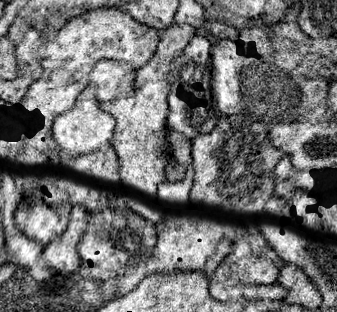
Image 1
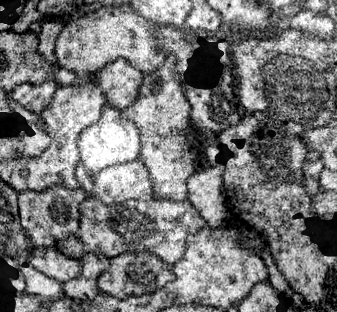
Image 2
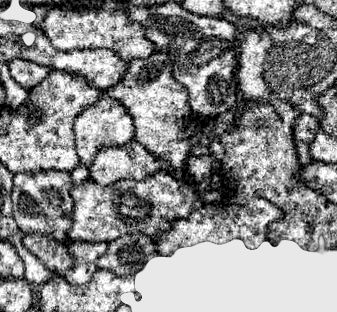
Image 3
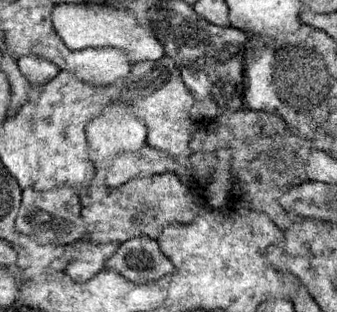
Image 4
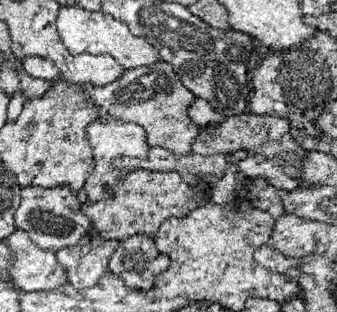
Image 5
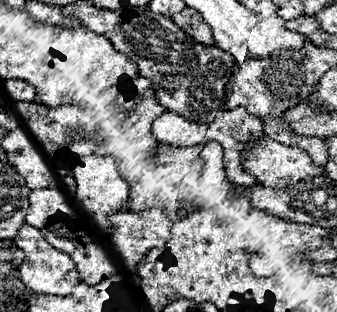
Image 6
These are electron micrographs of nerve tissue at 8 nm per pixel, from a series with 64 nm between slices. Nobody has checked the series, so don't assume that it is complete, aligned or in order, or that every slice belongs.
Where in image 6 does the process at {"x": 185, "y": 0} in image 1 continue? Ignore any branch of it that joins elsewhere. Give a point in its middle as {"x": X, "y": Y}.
{"x": 188, "y": 20}

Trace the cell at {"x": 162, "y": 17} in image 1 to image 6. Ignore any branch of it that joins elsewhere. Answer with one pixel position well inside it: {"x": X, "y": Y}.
{"x": 167, "y": 1}

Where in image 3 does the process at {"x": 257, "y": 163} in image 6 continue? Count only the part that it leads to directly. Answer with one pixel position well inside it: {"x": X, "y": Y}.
{"x": 325, "y": 148}

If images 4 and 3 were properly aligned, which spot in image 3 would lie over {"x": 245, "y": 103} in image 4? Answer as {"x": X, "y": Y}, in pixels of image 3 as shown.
{"x": 240, "y": 98}

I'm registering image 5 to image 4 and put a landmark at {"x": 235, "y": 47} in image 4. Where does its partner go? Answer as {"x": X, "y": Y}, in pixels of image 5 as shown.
{"x": 237, "y": 49}

